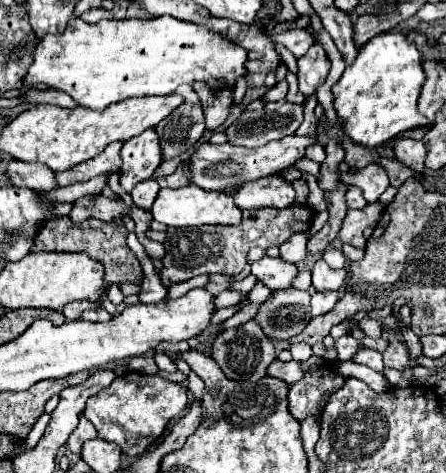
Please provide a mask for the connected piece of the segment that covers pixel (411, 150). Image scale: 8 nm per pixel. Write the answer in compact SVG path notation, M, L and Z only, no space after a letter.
M398 138L392 146L394 158L406 164L408 168L422 172L424 170L424 160L426 160L426 148L420 140L414 138Z

